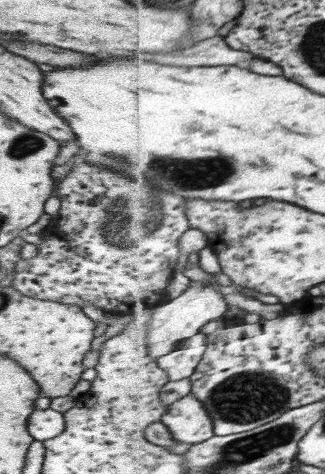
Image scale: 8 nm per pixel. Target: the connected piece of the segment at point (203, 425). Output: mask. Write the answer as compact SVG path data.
M190 393L173 403L160 424L168 427L176 443L198 445L215 436L214 420L204 402Z

